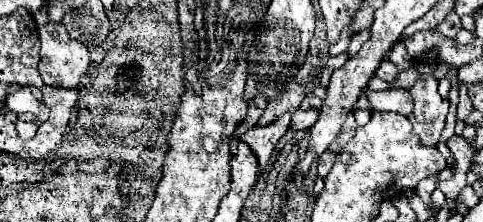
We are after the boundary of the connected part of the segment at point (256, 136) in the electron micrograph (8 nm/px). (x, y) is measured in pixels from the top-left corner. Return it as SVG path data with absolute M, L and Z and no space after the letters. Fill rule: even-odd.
M282 114L282 118L278 118L278 122L272 122L270 126L254 126L254 130L242 134L242 140L258 156L260 170L264 170L268 158L272 156L278 140L284 136L288 126L290 126L290 114Z

